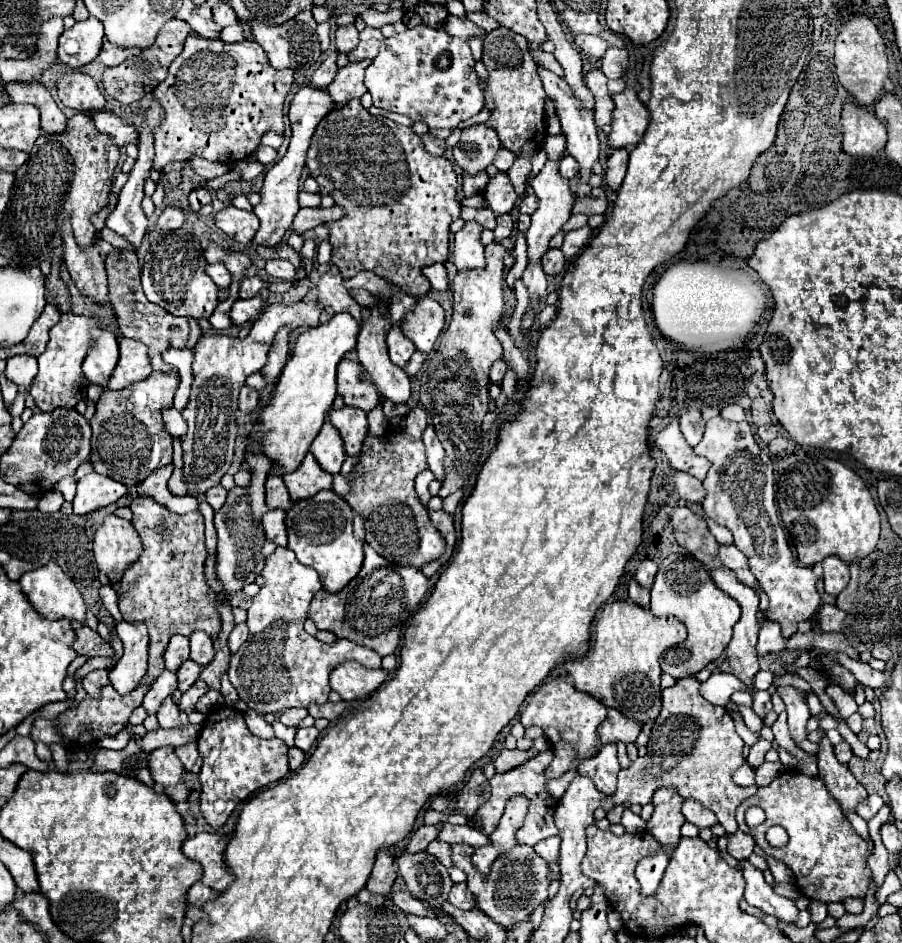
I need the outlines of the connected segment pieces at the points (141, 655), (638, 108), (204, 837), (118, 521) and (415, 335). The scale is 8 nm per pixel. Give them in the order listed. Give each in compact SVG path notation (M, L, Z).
M122 621L116 625L116 633L124 643L124 655L114 669L110 669L110 683L120 695L126 695L136 689L146 673L148 631L144 623Z
M624 87L624 91L612 95L616 109L614 109L614 121L612 131L608 135L610 147L628 147L636 145L646 127L648 127L648 109L638 99L638 93L632 87Z
M198 833L194 837L188 837L182 845L182 853L188 859L194 859L202 865L204 869L202 883L216 891L224 891L234 881L234 875L224 863L224 849L228 841L230 841L228 835Z
M110 513L94 533L94 557L98 569L110 579L120 581L124 569L142 553L140 537L130 521Z
M430 297L418 299L414 311L408 313L402 331L424 355L430 355L434 343L444 327L444 309L438 301Z

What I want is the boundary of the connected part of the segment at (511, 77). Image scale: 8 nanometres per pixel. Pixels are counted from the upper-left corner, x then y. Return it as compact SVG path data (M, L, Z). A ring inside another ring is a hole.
M498 27L484 37L484 53L482 63L488 71L488 93L494 101L494 111L486 121L492 127L504 149L516 155L514 165L508 169L508 179L512 181L518 195L524 195L526 183L532 173L532 155L538 153L546 139L546 121L544 121L544 97L546 91L542 87L538 65L528 53L528 41L506 27Z

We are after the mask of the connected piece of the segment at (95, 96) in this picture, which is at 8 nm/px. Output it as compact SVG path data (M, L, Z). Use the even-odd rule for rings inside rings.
M72 71L58 79L58 97L66 107L72 107L76 111L92 111L92 109L104 109L106 99L100 91L98 83L84 73Z

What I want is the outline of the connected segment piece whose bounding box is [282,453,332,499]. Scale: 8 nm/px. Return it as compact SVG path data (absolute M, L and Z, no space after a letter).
M308 453L304 457L304 461L300 463L300 467L296 471L284 473L282 479L284 479L292 499L312 497L320 489L330 489L332 487L332 475L326 473L324 469L320 469L320 465L312 457L312 453Z

